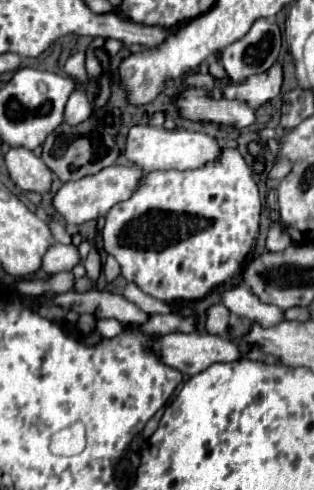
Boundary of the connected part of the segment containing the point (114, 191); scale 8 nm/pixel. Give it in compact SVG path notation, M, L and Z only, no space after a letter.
M112 165L108 169L102 169L96 175L82 177L80 181L68 181L64 183L56 195L52 197L52 205L58 211L58 215L64 219L68 225L82 225L92 219L98 219L100 215L106 215L108 209L124 199L128 199L136 187L136 183L142 177L140 167L126 167L126 165Z

